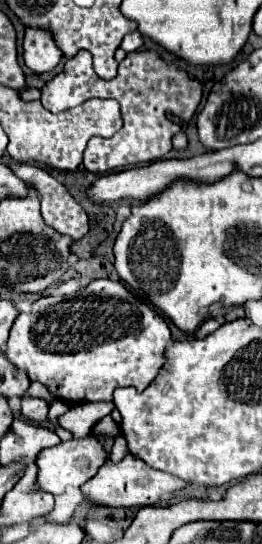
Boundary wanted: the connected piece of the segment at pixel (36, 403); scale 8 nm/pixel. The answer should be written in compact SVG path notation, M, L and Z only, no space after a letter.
M24 393L22 399L20 399L20 403L22 403L22 415L28 417L30 421L34 421L34 423L44 423L44 421L48 419L48 407L50 407L48 401Z

